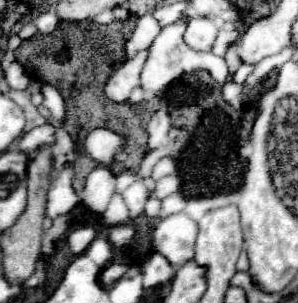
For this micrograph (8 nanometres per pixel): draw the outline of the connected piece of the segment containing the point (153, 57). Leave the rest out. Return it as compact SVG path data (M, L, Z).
M180 19L176 21L174 25L166 27L152 43L152 49L150 49L150 57L142 69L142 81L140 85L146 89L146 91L160 91L164 87L168 87L174 79L182 77L184 73L198 73L198 71L207 71L211 74L222 86L233 80L233 75L230 74L228 66L223 58L220 58L210 52L195 52L184 43L182 35L186 31L186 21Z

